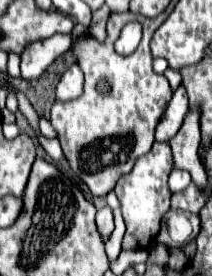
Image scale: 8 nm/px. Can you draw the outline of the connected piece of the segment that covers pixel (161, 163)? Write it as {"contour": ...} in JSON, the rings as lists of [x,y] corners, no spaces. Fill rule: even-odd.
{"contour":[[[155,141],[151,151],[141,159],[137,159],[133,171],[117,181],[115,193],[121,201],[121,211],[127,225],[123,237],[123,249],[145,249],[157,237],[161,219],[171,209],[171,193],[167,185],[171,171],[173,171],[173,153],[169,151],[169,143]]]}

